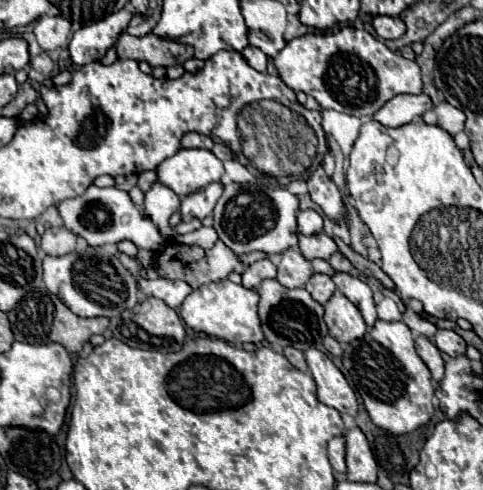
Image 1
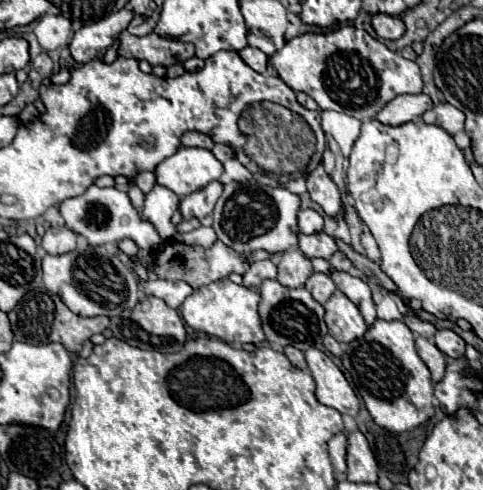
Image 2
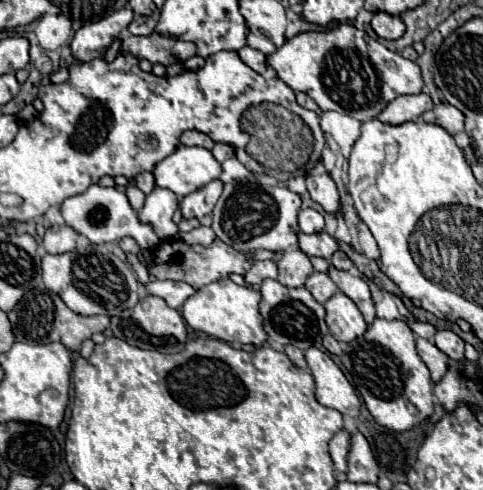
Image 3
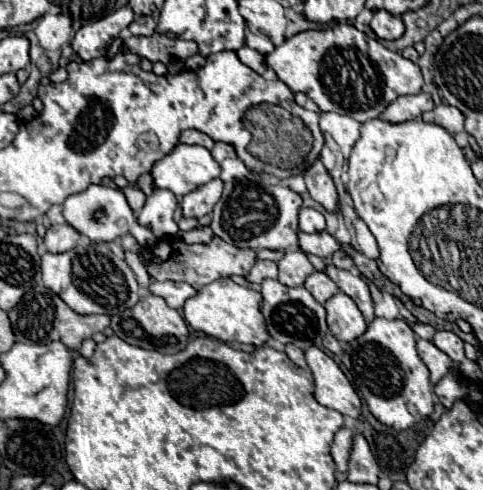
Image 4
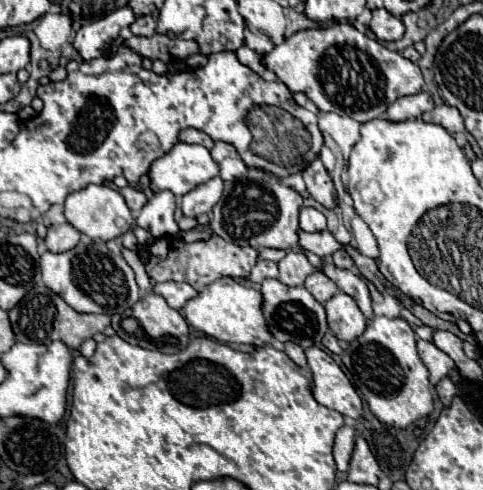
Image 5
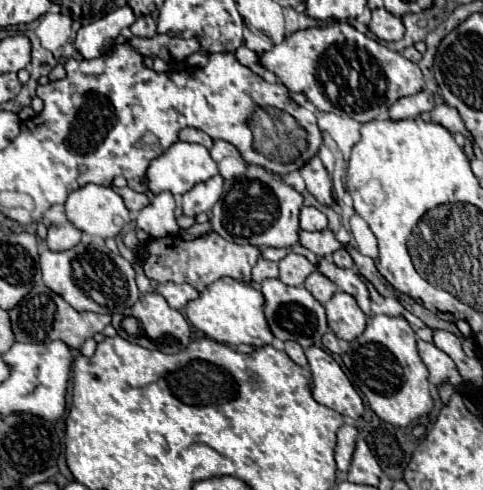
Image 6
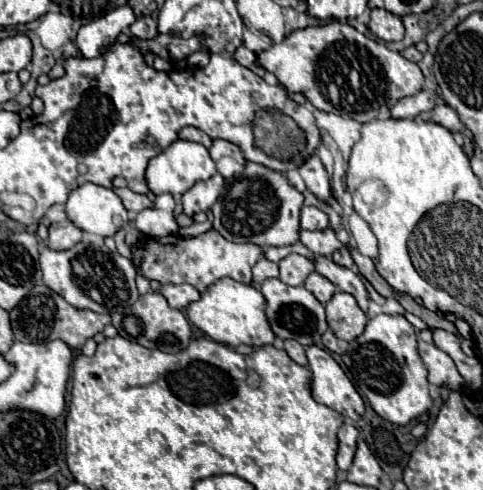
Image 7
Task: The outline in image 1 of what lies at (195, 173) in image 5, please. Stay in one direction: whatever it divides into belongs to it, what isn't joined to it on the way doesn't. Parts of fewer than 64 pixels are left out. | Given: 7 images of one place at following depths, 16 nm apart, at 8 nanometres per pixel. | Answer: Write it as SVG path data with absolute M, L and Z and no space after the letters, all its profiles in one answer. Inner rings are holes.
M180 148L156 168L156 174L160 184L184 198L200 188L206 188L210 182L218 182L224 174L224 166L210 150Z

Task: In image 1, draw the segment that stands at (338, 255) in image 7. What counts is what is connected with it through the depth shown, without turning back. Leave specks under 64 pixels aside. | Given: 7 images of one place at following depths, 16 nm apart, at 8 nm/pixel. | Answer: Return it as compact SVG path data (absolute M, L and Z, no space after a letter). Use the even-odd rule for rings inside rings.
M342 252L332 254L332 258L330 258L330 266L332 266L336 272L350 272L350 270L352 270L350 260L348 260Z

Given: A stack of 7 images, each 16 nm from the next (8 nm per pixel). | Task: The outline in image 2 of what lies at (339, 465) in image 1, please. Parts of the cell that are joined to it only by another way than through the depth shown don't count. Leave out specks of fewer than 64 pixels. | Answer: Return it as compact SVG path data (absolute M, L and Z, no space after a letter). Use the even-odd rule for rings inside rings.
M340 432L340 434L336 434L336 436L328 442L328 452L330 452L330 460L332 460L334 468L336 468L338 472L346 472L348 432Z

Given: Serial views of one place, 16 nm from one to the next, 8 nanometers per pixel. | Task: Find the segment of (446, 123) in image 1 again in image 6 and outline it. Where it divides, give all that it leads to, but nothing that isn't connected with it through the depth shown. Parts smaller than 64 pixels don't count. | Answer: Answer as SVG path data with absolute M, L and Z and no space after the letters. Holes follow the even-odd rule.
M440 104L440 106L436 106L434 110L424 112L424 114L422 114L422 120L426 120L426 122L436 122L436 124L444 126L446 130L450 130L452 134L454 134L454 132L464 132L464 124L462 124L458 112L456 112L454 108L450 108L448 104Z

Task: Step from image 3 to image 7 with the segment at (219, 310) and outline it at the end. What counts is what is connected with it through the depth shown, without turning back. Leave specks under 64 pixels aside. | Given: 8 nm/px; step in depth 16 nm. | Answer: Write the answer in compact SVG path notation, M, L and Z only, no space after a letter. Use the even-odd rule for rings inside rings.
M222 278L214 282L212 286L206 288L206 292L200 296L196 304L190 304L188 310L188 320L198 326L204 334L208 334L212 340L226 344L226 346L238 346L238 344L248 344L248 346L264 346L264 344L274 344L276 334L270 328L270 322L266 318L266 300L260 290L254 286L236 282L232 278Z

